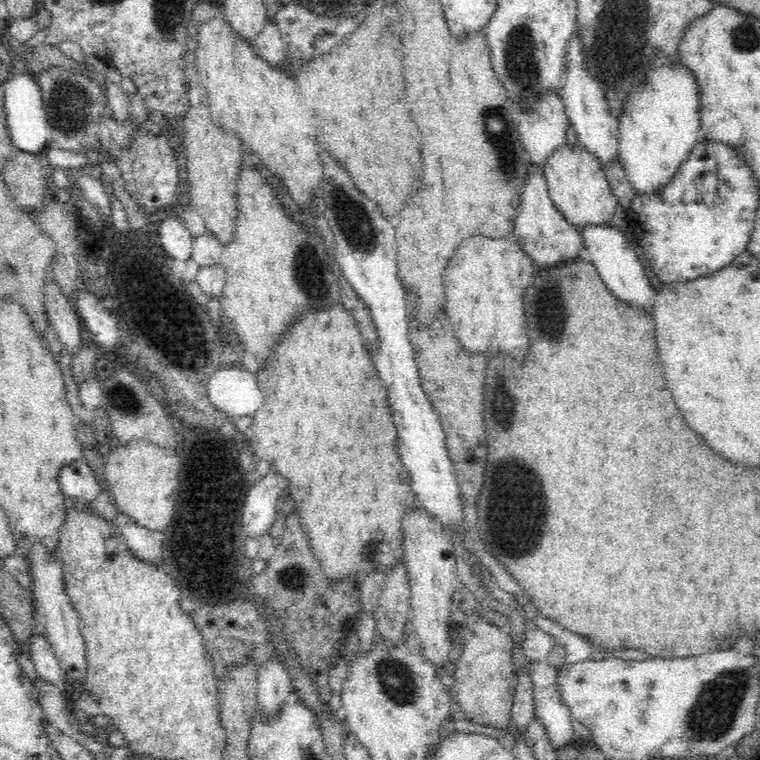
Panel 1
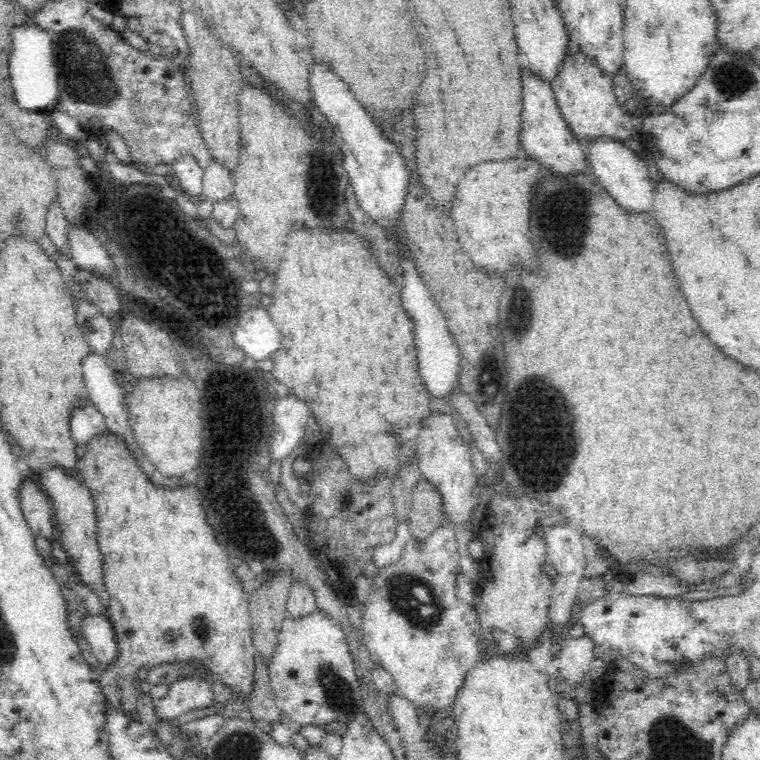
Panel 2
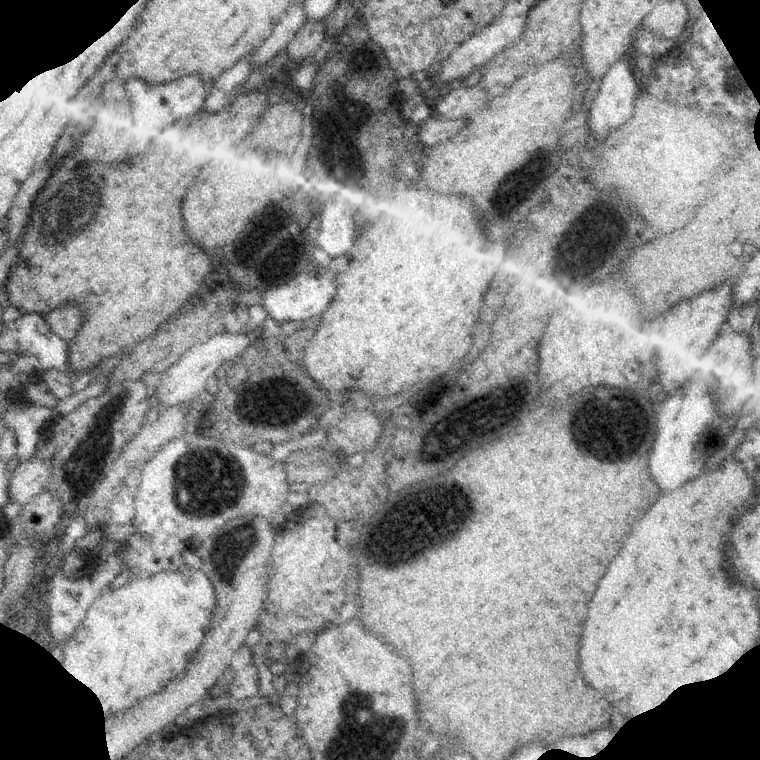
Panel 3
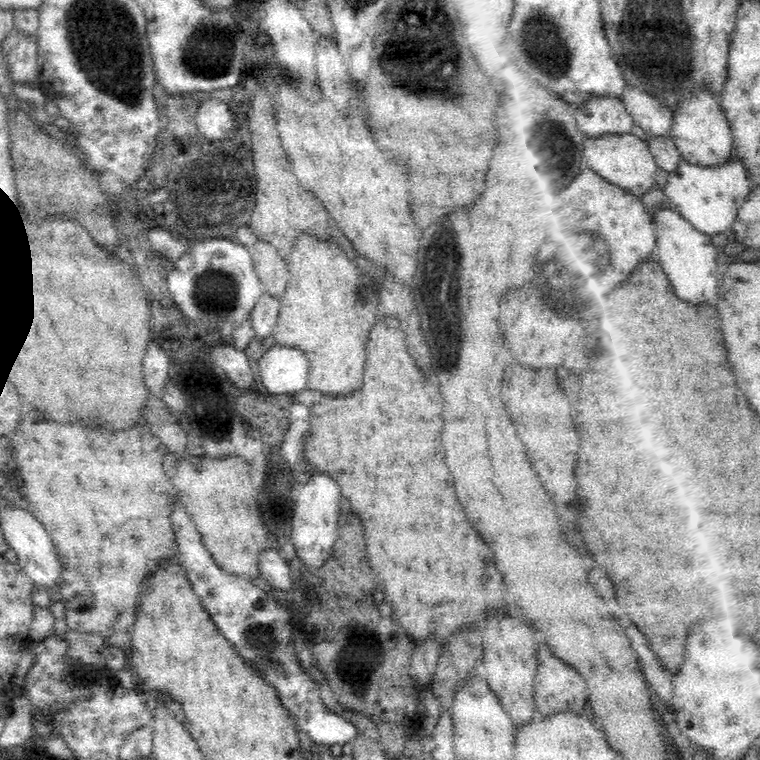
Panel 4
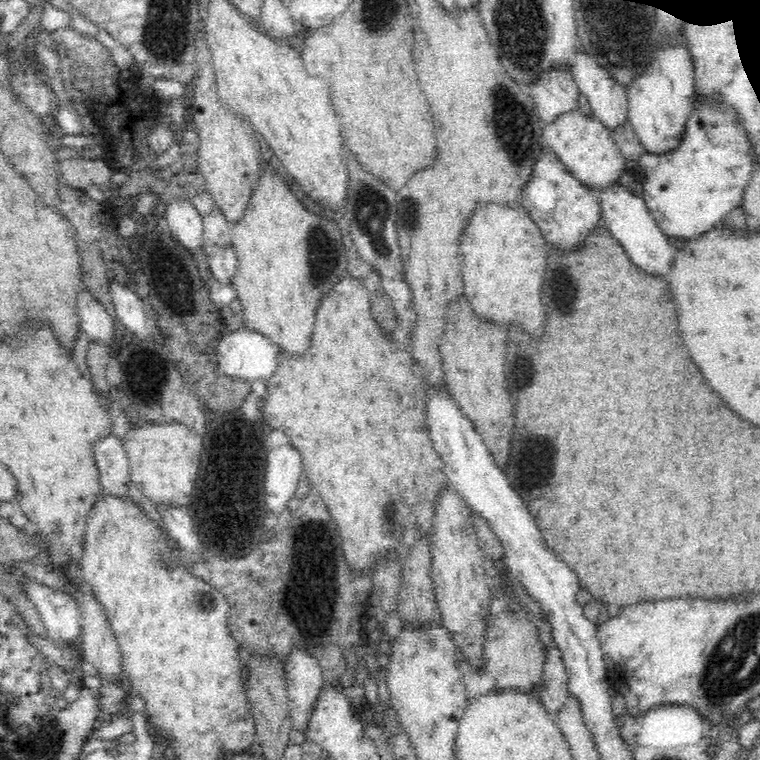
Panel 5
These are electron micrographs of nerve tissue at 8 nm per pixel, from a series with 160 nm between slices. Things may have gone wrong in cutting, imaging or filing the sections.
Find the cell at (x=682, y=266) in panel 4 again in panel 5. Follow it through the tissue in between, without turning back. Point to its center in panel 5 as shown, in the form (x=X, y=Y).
(x=625, y=215)

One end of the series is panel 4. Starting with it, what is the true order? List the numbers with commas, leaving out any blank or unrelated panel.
4, 5, 1, 2, 3

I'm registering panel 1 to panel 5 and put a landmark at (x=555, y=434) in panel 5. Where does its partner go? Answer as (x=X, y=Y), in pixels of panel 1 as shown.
(x=536, y=493)

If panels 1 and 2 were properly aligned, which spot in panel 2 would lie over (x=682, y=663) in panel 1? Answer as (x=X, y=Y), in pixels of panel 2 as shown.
(x=712, y=597)

